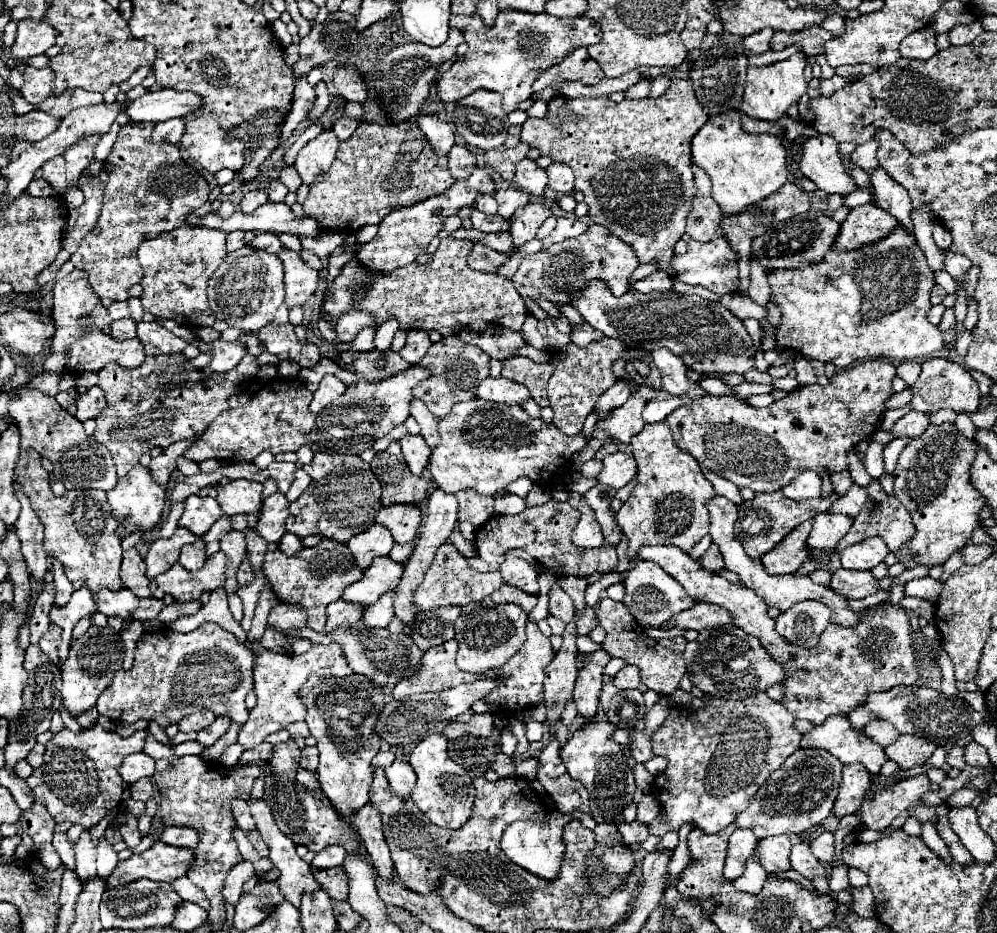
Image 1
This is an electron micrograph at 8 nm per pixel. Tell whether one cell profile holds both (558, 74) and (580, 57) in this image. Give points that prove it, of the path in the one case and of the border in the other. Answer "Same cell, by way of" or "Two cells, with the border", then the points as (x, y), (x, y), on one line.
Same cell, by way of (569, 64)

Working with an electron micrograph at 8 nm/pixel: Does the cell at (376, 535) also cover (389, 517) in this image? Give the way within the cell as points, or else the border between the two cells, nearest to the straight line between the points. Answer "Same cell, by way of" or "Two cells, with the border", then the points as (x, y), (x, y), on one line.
Two cells, with the border (376, 523), (382, 524), (383, 526), (385, 526), (385, 528), (388, 528), (389, 532), (391, 532), (391, 534), (393, 535), (394, 541), (396, 543)

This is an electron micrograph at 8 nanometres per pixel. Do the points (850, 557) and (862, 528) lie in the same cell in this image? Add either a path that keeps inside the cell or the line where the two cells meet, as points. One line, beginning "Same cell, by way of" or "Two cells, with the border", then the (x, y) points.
Two cells, with the border (840, 553), (845, 548), (859, 542), (864, 542), (872, 537), (883, 538), (890, 552)

